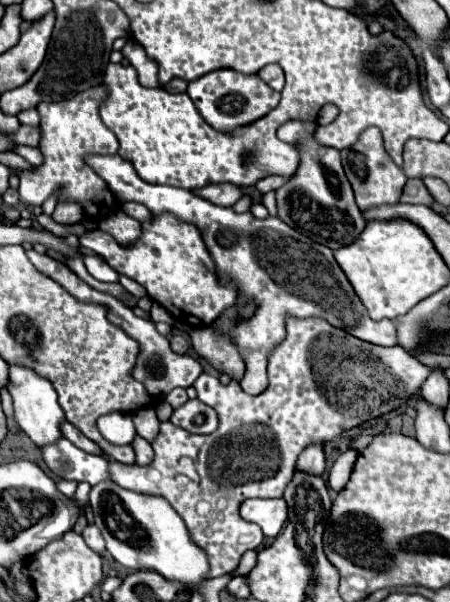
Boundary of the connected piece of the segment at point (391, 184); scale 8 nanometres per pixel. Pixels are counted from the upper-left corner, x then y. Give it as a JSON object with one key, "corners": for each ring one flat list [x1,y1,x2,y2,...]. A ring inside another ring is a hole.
{"corners":[[367,128,361,132,359,140,341,152,341,162,345,168,345,174,353,186,355,202,361,210,371,208,373,204,397,204,401,190,405,186,407,178,401,168,391,162,389,154,383,148,383,138,379,134,379,128]]}

